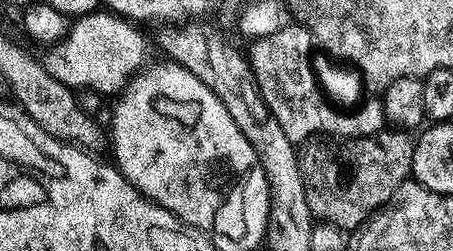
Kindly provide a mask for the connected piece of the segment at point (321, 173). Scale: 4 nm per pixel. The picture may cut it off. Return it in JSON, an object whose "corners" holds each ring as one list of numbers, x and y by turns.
{"corners":[[384,131,374,133,371,137,316,135,302,142,299,166,305,183,305,199,309,203,312,218,324,225,336,225,338,229,354,231,372,213,383,208,393,191,397,191,397,187,401,187,401,183,411,177,415,141,407,137,410,136,403,131]]}

